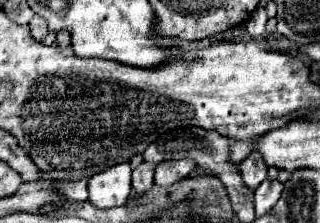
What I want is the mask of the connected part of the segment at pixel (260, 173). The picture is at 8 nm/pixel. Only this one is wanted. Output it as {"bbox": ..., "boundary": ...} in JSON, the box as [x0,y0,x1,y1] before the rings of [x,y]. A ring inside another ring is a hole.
{"bbox":[238,155,268,189],"boundary":[[[248,155],[240,165],[238,171],[242,175],[242,181],[248,189],[256,189],[264,179],[266,179],[266,171],[268,167],[264,167],[264,163],[260,163],[260,159],[256,159],[256,155]]]}

